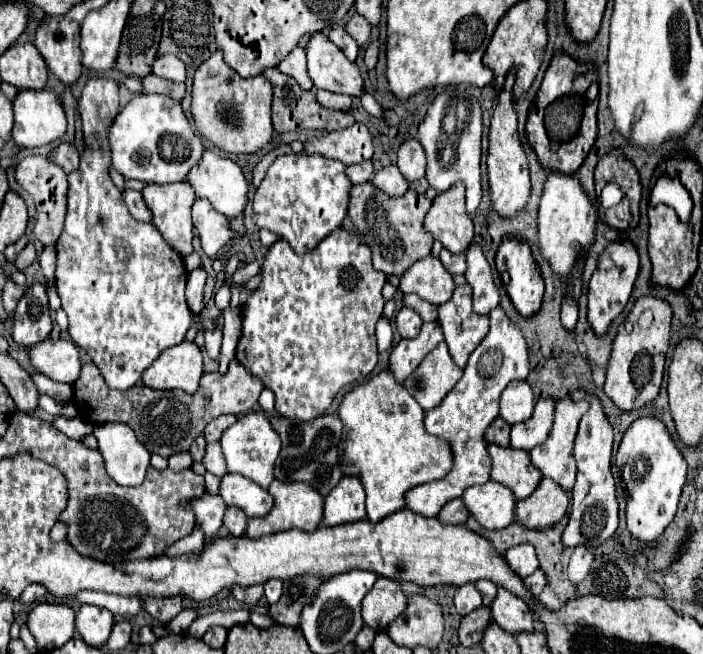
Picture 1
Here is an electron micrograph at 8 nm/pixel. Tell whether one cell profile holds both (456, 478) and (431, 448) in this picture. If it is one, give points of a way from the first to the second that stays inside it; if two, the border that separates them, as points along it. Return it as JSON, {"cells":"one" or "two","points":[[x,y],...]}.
{"cells":"two","points":[[413,488],[426,482],[442,479],[453,468],[454,463],[454,453],[450,443],[446,439],[437,437],[426,430],[424,424],[426,412]]}

